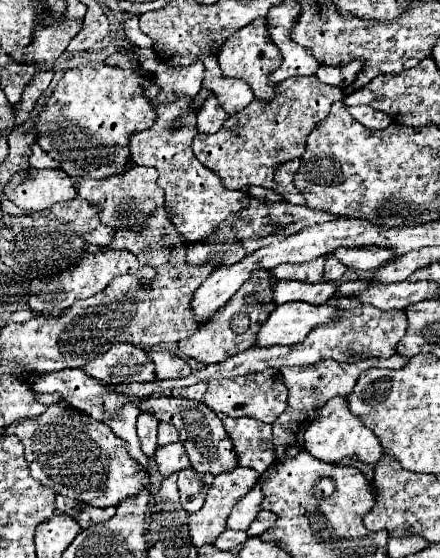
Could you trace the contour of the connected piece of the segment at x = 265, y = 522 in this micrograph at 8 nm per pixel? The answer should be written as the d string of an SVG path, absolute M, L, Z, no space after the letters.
M261 509L261 511L257 513L257 517L255 517L255 521L251 523L251 527L247 529L247 535L249 535L249 537L257 537L257 535L261 535L263 531L267 531L267 529L273 525L275 519L277 519L277 517L273 517L273 513Z

